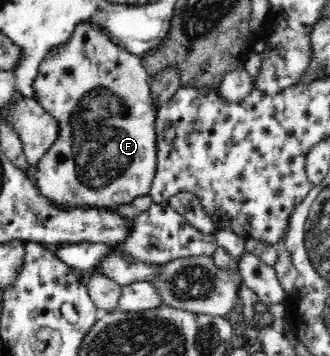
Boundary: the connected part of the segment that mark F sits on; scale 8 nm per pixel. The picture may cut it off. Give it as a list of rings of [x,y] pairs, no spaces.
[[[80,21],[71,32],[71,37],[57,48],[50,49],[39,64],[37,75],[32,81],[32,90],[34,98],[51,117],[55,118],[58,125],[58,136],[53,145],[46,151],[45,156],[35,165],[37,173],[37,188],[39,194],[49,202],[49,206],[56,209],[105,209],[111,213],[117,213],[119,209],[131,204],[137,197],[142,197],[150,193],[152,181],[155,178],[158,169],[157,155],[157,128],[155,123],[157,119],[157,102],[151,94],[151,75],[147,68],[143,66],[143,56],[137,53],[131,53],[127,48],[111,40],[111,33],[105,31],[99,24],[93,21]]]

